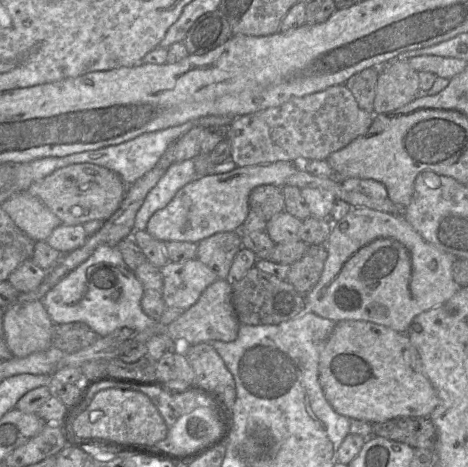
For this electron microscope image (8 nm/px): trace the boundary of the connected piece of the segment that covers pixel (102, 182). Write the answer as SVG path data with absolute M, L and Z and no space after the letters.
M78 163L55 170L32 183L26 192L38 198L63 225L83 225L92 220L107 221L121 206L128 186L115 172L95 164Z

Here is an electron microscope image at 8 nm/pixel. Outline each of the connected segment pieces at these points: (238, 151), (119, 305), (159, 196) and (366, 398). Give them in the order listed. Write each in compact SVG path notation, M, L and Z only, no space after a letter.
M345 84L335 85L324 91L296 97L273 108L236 117L228 126L226 140L230 143L231 159L237 167L271 164L278 161L309 162L327 160L328 157L367 133L374 114L361 109Z
M103 244L78 267L63 277L43 298L42 303L54 324L83 322L99 337L106 337L116 329L143 331L157 323L141 307L144 295L142 283L123 261L116 245Z
M194 159L173 163L149 191L135 217L135 230L146 230L150 217L164 208L183 186L197 176Z
M367 321L336 323L320 353L319 380L326 399L336 412L372 424L400 417L429 417L439 404L437 393L423 371L420 356L406 333Z

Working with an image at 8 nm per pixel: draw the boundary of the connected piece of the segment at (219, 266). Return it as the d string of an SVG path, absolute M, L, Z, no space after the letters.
M221 232L197 243L197 259L226 280L233 260L242 248L239 232Z

